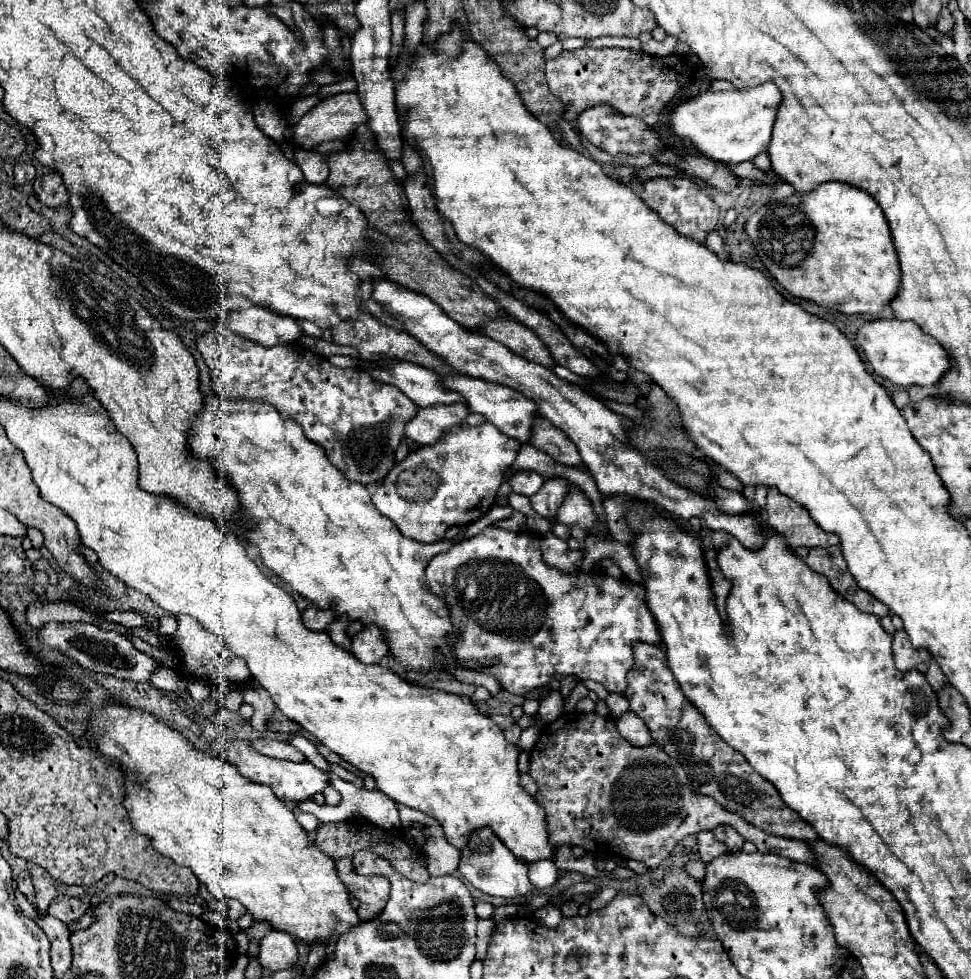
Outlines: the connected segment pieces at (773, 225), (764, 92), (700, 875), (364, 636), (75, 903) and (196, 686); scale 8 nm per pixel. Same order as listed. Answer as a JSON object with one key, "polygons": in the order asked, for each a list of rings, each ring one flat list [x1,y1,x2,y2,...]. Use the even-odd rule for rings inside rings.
{"polygons":[[[845,182,821,184,821,188,809,194,795,194,781,202,765,204,747,220,745,230,771,276,797,298,813,300,843,314,879,318,883,308,891,304,901,288,899,256,893,246,889,222,885,220,883,210,873,196]],[[763,84,747,90,703,92,677,104,669,112,669,132,677,138,689,138,693,146,715,162,745,162,767,150,777,114,781,92,775,84]],[[689,861,685,866,686,872,696,880,701,881,705,876,705,864,703,861]],[[367,626,355,634,351,652,363,664,377,664,389,652,389,642,385,640,383,630,379,626]],[[57,896,51,902,47,914,53,916,53,918,57,918,57,920,61,920,61,922,65,922,65,924,69,924,73,920,79,920,87,912,87,908,89,906,85,902,81,902,79,898,73,898,73,896]],[[189,682,187,684,187,690,189,690,189,694,195,702,205,702,205,700,209,700,209,686,207,684,203,684,203,682]]]}

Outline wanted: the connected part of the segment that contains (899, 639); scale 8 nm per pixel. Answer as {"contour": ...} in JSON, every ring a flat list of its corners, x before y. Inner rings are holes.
{"contour":[[899,630,893,634,893,654,895,654,895,666,899,670,911,670,915,668,919,662,925,662,925,652,915,650,909,644,909,638,905,634,905,630]]}

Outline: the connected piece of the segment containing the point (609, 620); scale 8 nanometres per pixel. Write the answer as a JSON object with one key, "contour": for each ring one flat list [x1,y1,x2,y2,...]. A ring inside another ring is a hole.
{"contour":[[487,526,481,534,477,534,473,538,467,538,461,544,455,544,451,550,447,550,443,554,437,554,429,562,429,566,425,568,425,586,429,588,429,592,443,598,449,606,451,620,453,620,453,626,457,630,453,634,449,634,447,640,453,646,455,658,469,664,469,666,481,664,481,660,497,660,489,668,483,666,483,672,493,674,501,682,501,686,511,694,527,694,533,688,545,686,551,680,561,680,569,674,577,676,579,680,591,678,595,682,601,682,607,688,607,692,623,694,625,688,627,688,625,676,627,676,629,668,633,666,631,642,635,642,635,640,649,642,649,644,659,644,661,642,659,632,657,632,657,624,655,624,651,612,645,606,645,588,641,584,633,584,629,580,617,580,617,578,611,578,611,576,605,576,605,574,563,574,563,572,559,572,559,570,555,570,555,568,551,568,543,562,541,550,539,550,539,538,537,538,535,532,525,532,525,530,513,532,513,530,503,530,503,528,497,528,497,526]]}

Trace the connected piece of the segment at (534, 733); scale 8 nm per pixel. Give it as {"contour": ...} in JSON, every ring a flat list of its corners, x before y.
{"contour":[[531,726,531,728,527,728,527,730,523,730,523,734,521,734,521,740,519,740,519,746,521,748,525,748,525,750,531,750,533,748,533,744,535,744,535,740,537,740,537,736,539,736,539,728,537,726]]}

